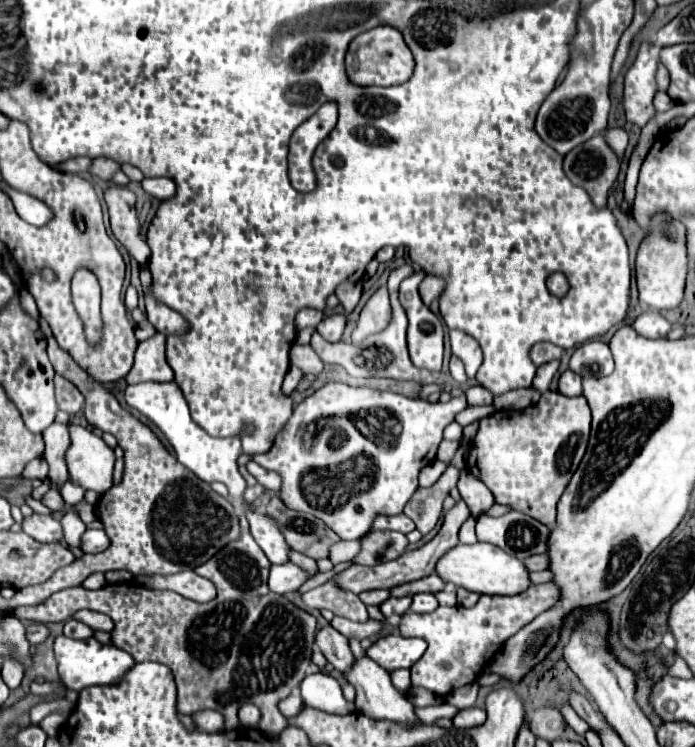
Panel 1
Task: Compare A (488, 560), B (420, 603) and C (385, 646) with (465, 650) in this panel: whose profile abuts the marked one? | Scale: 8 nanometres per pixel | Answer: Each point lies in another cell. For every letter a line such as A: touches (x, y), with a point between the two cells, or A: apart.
A: touches (507, 594)
B: touches (423, 613)
C: touches (415, 637)

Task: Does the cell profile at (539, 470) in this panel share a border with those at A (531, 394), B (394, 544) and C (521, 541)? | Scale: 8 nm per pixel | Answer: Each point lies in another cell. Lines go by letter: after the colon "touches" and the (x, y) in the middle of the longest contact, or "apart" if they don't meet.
A: touches (520, 409)
B: apart
C: touches (532, 517)

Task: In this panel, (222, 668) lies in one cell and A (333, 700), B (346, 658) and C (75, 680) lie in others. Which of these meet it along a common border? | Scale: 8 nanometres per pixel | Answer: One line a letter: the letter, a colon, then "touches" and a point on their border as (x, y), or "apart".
A: touches (302, 680)
B: touches (314, 637)
C: touches (125, 650)

